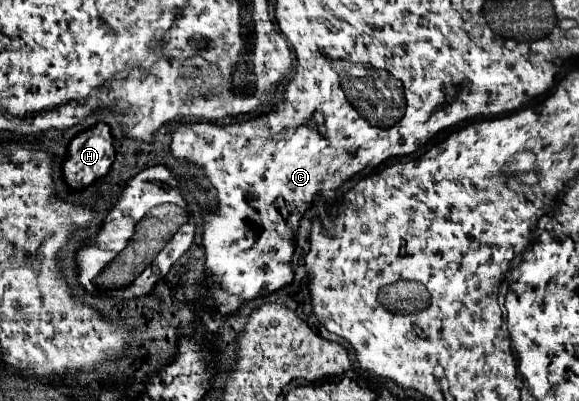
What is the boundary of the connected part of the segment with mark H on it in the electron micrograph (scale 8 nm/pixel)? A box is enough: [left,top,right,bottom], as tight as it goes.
[63,123,115,189]

